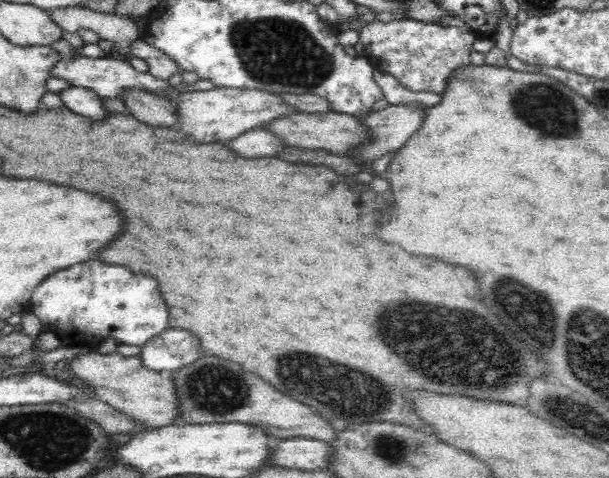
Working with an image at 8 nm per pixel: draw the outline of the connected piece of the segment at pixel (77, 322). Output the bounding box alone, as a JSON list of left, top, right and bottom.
[27,261,168,350]

